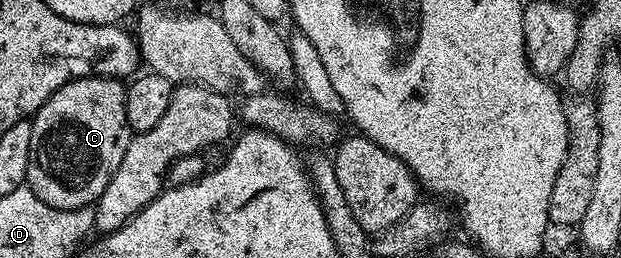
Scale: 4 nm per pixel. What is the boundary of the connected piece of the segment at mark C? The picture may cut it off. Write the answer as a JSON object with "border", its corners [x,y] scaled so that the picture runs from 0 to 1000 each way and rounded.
{"border":[[[134,298],[119,306],[68,415],[52,442],[48,465],[48,632],[45,636],[43,729],[68,771],[68,787],[81,787],[81,802],[95,810],[140,810],[153,798],[155,779],[171,740],[171,709],[190,663],[190,632],[196,632],[196,601],[203,601],[203,570],[216,527],[213,496],[203,461],[203,368],[206,364],[201,318],[184,298]]]}

